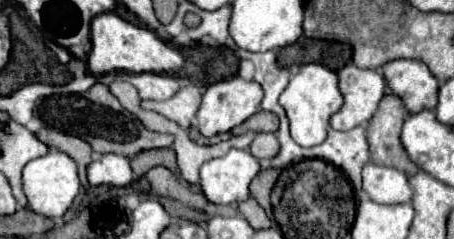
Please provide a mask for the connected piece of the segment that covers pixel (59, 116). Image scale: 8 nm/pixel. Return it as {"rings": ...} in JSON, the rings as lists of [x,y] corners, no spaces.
{"rings":[[[95,84],[91,90],[83,94],[65,94],[65,96],[49,96],[41,102],[41,120],[59,132],[73,134],[79,138],[85,138],[95,152],[101,154],[119,154],[125,158],[133,158],[139,152],[151,150],[151,148],[165,148],[173,144],[173,136],[159,134],[147,130],[141,120],[137,120],[131,112],[127,112],[119,100],[111,94],[111,90],[105,84]]]}

